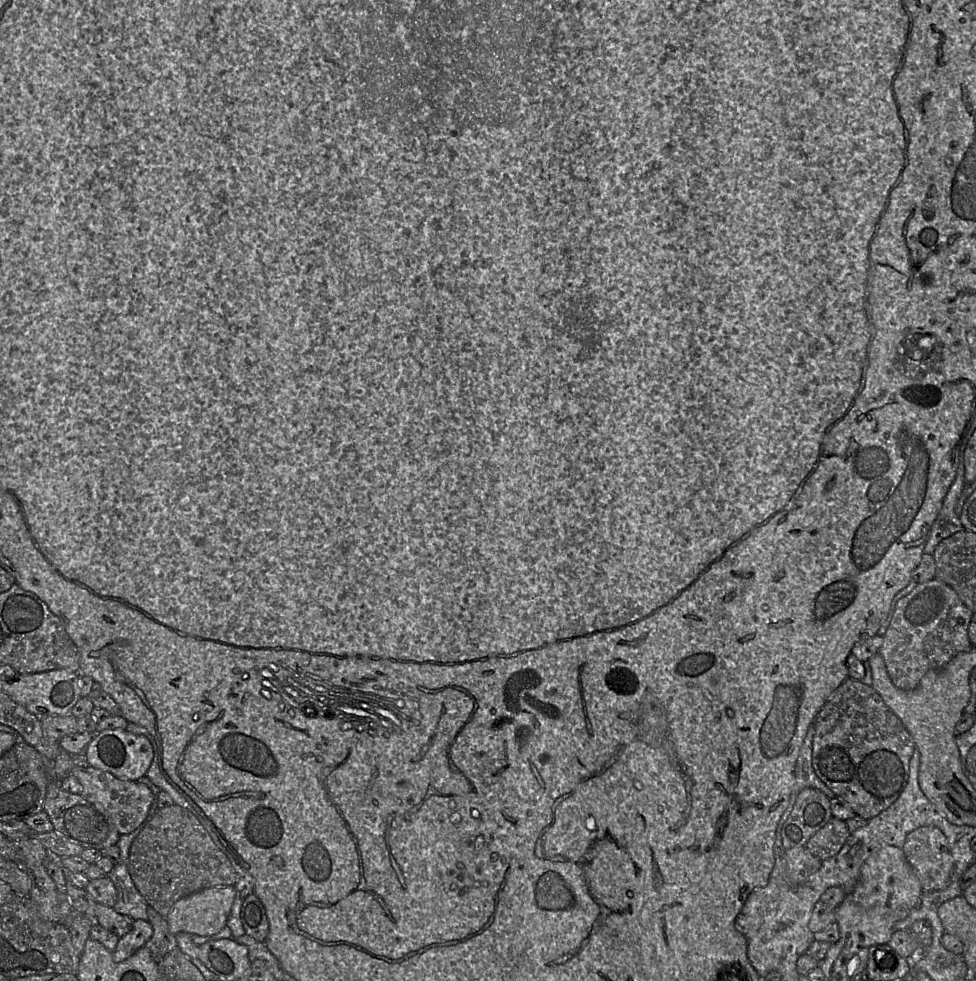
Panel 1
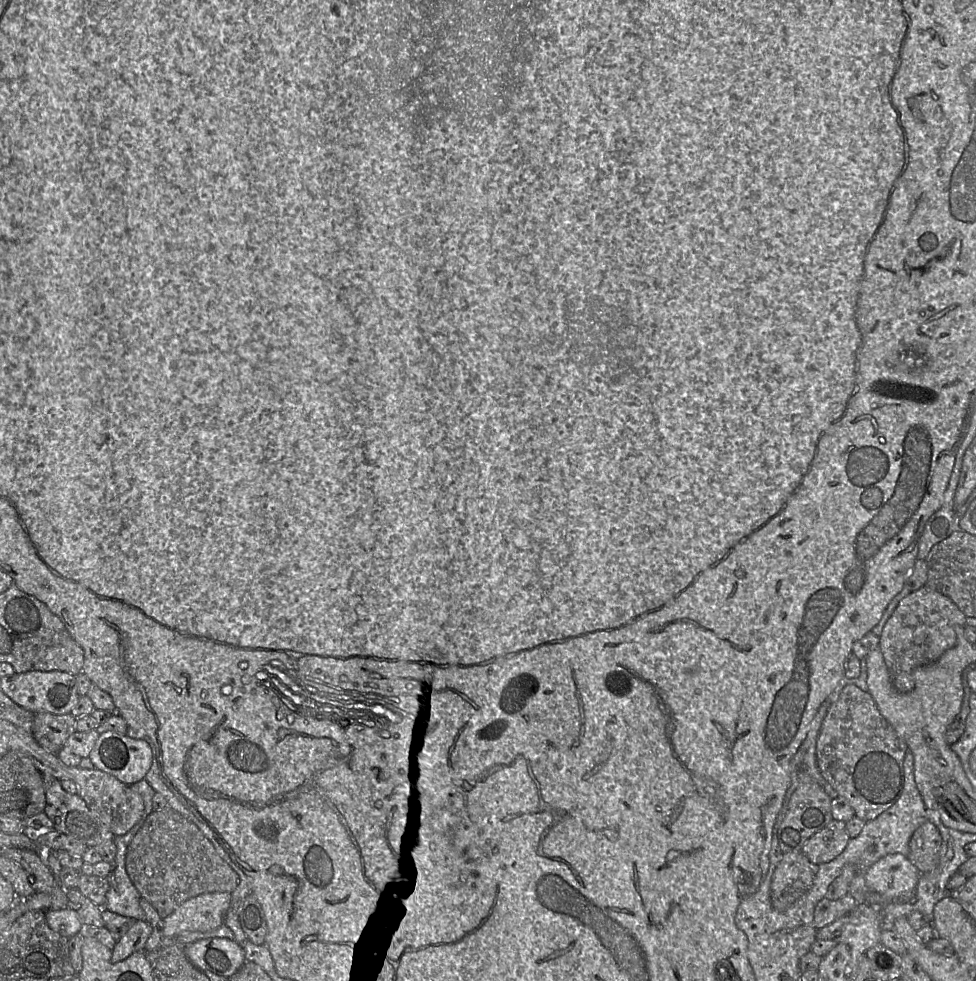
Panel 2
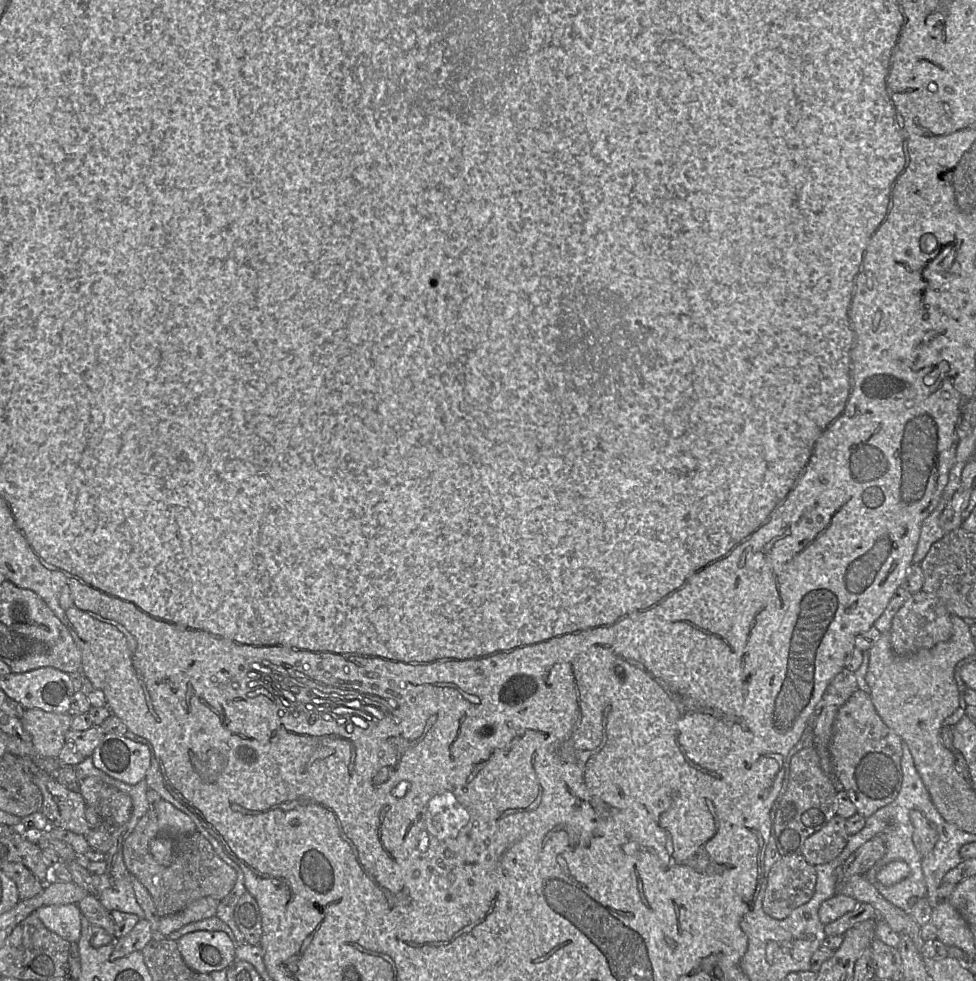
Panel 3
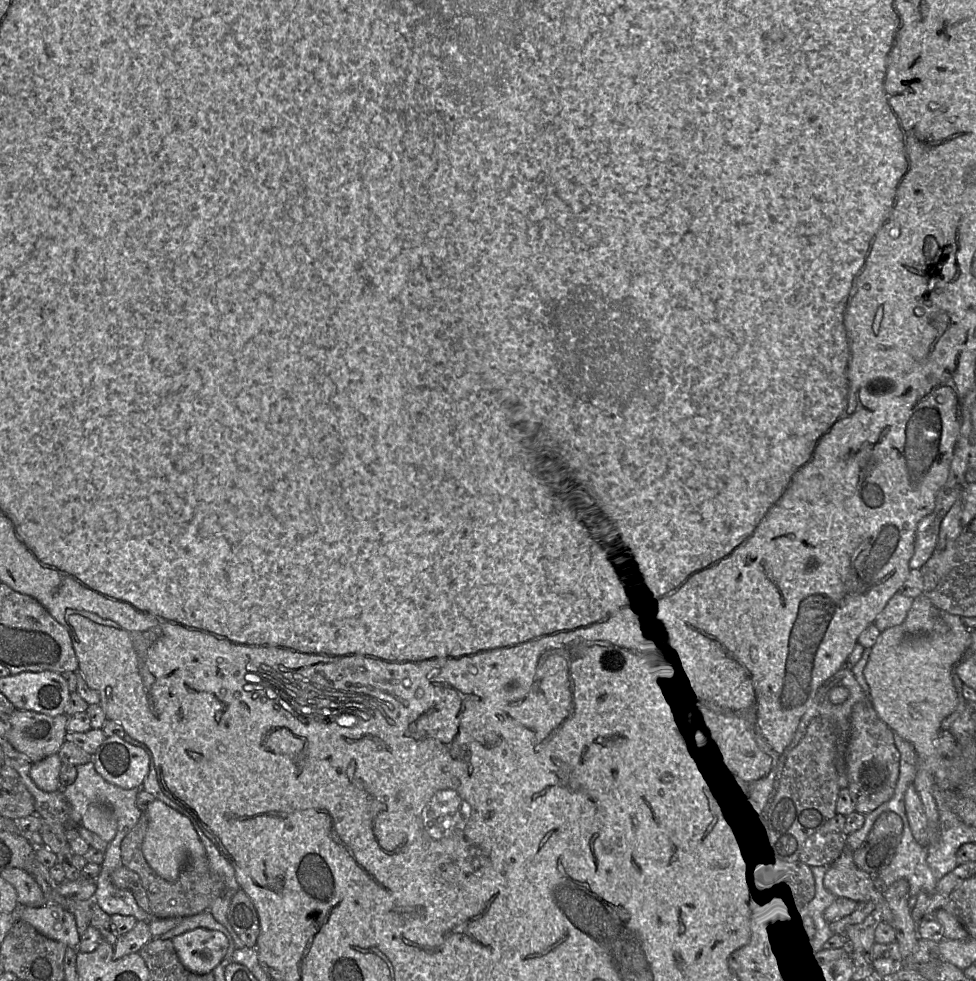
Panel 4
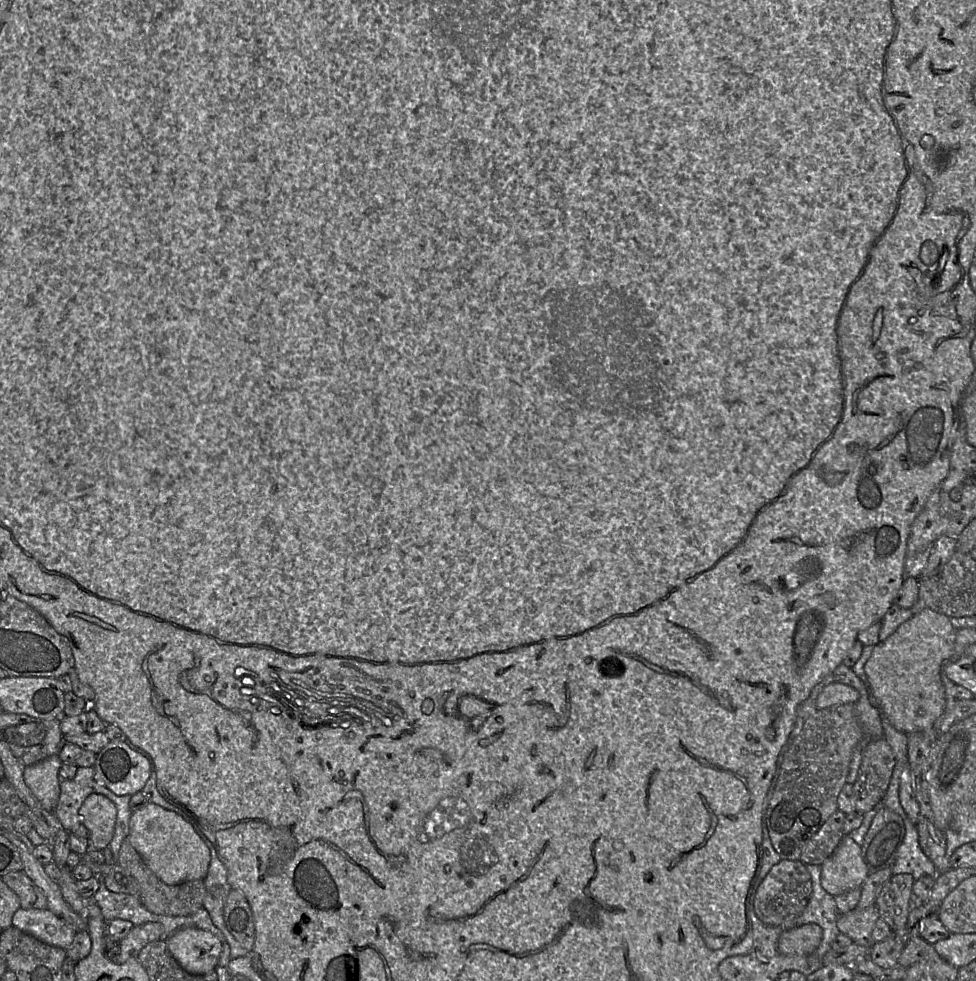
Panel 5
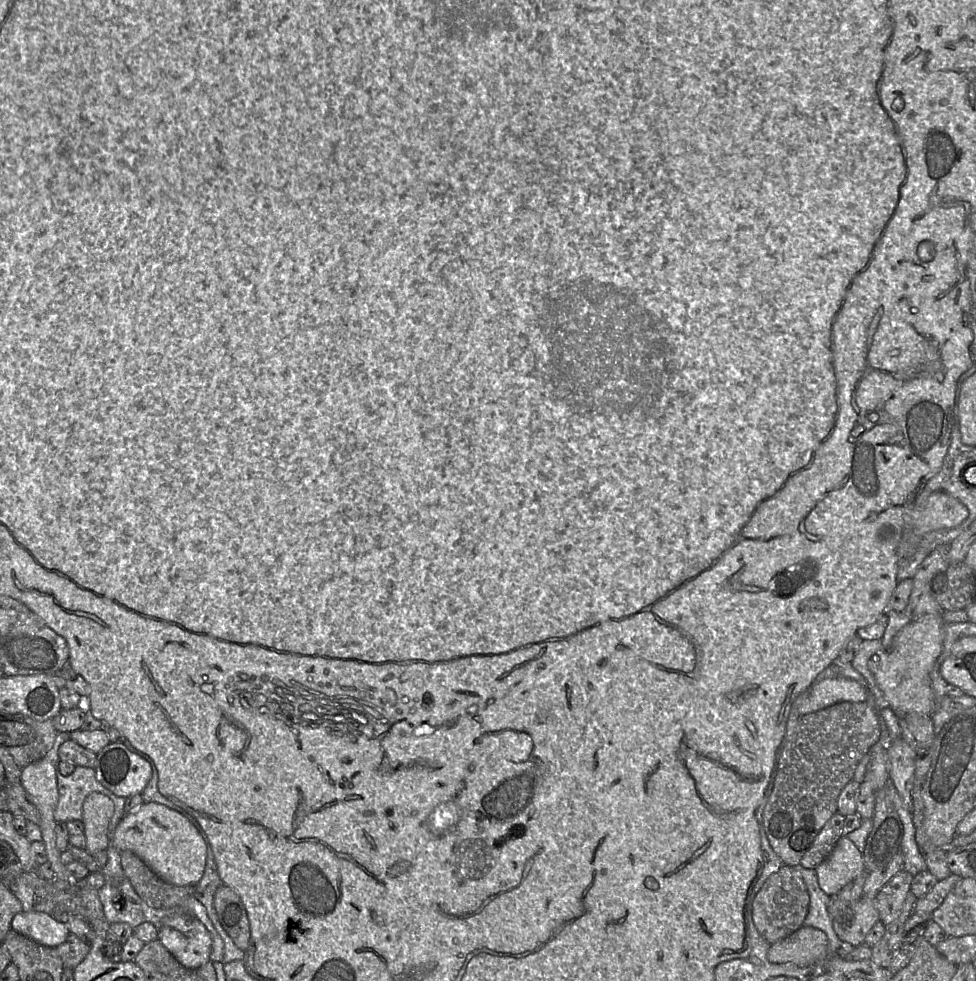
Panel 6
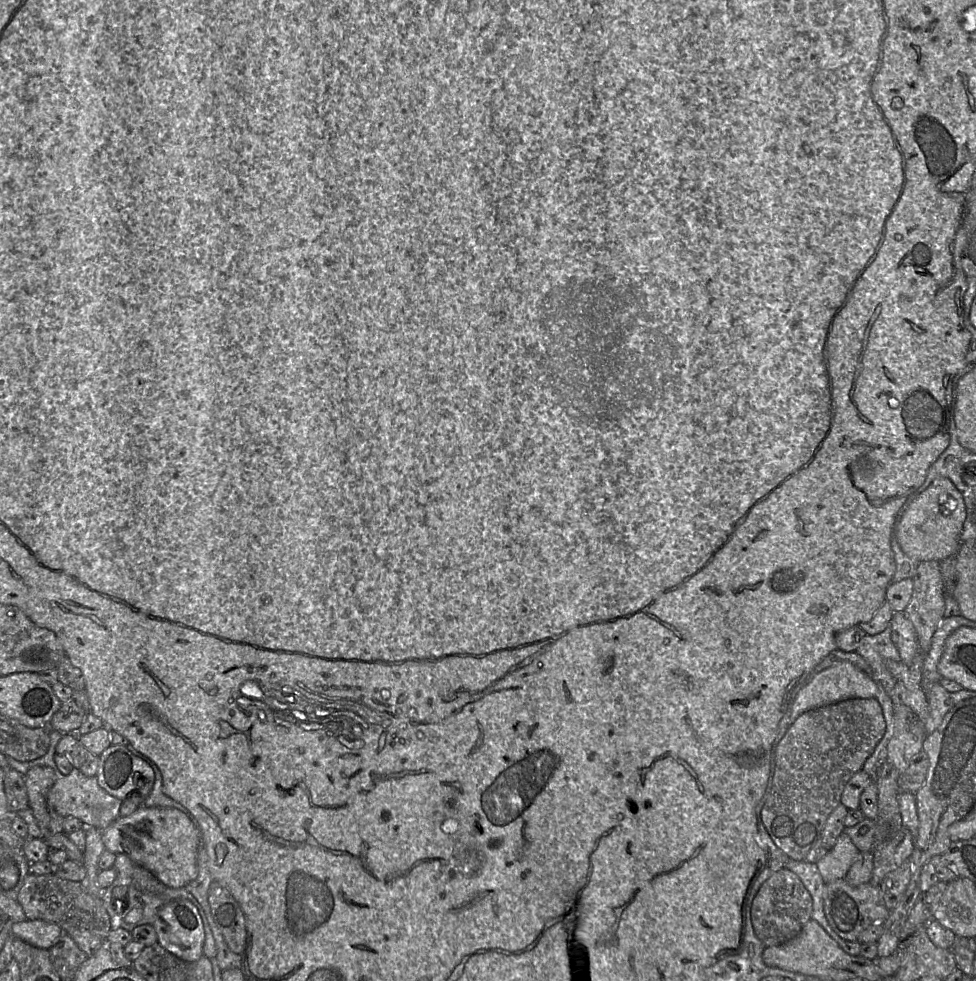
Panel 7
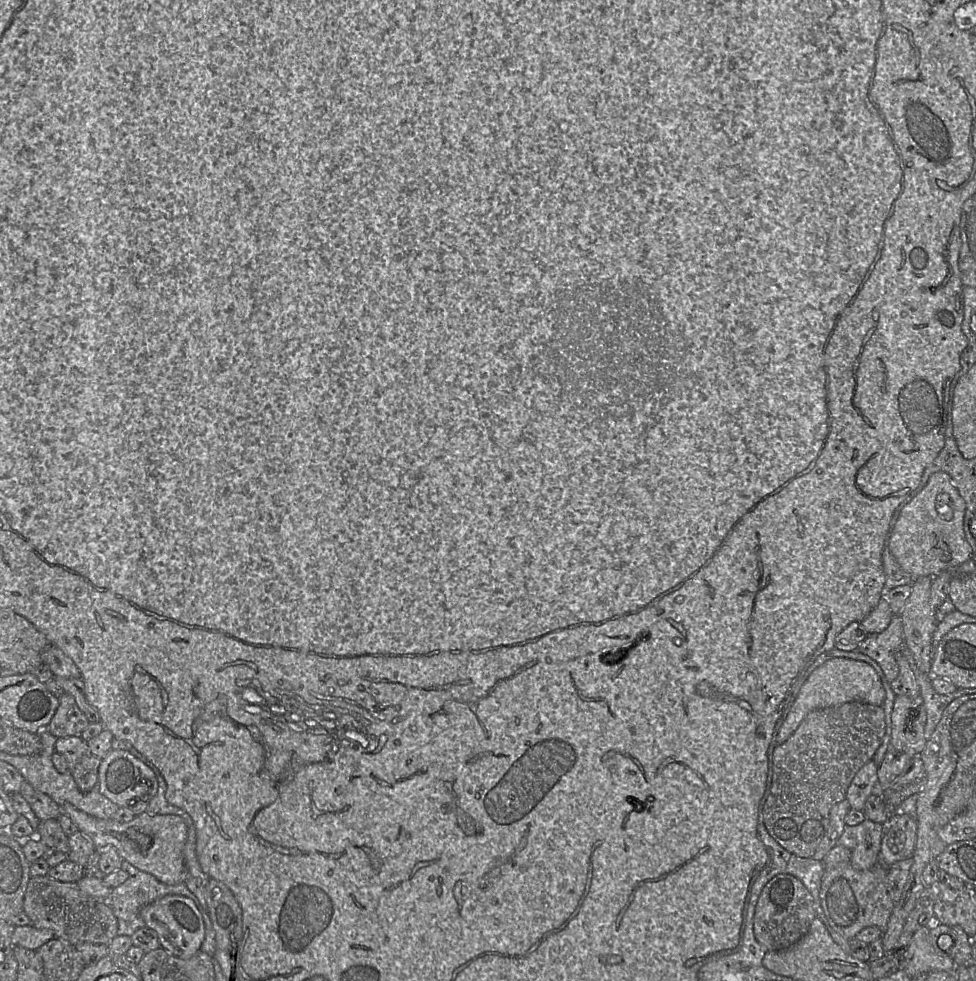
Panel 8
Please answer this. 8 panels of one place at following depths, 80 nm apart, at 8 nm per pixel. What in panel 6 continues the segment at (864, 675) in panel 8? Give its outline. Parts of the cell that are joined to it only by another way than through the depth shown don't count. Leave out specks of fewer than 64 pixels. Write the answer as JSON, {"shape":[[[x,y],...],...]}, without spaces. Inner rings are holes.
{"shape":[[[837,677],[815,681],[794,701],[800,715],[819,711],[840,702],[864,702],[868,690],[858,682]]]}

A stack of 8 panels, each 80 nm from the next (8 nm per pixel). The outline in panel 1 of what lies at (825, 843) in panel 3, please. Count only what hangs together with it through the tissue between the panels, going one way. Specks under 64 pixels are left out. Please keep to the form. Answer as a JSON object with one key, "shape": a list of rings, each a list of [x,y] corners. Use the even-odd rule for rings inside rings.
{"shape":[[[832,817],[805,844],[806,848],[821,861],[835,856],[845,844],[850,832],[844,820]]]}

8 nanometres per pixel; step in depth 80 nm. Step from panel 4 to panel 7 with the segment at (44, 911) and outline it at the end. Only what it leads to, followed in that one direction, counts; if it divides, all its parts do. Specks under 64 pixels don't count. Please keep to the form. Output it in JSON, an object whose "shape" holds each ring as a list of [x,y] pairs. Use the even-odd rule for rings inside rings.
{"shape":[[[40,919],[16,922],[11,930],[14,937],[41,949],[51,948],[65,933],[59,925]]]}

